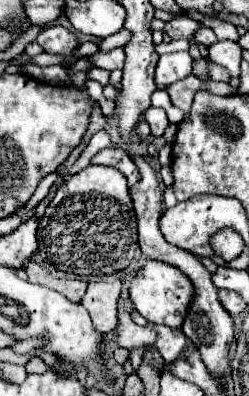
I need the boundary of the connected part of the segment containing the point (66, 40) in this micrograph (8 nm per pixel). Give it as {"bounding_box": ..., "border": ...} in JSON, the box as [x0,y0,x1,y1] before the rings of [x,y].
{"bounding_box":[36,26,80,56],"border":[[[48,26],[48,28],[44,28],[38,34],[36,42],[44,48],[44,52],[48,52],[48,54],[62,54],[62,56],[72,54],[80,46],[76,34],[66,30],[66,28],[62,28],[62,26]]]}

